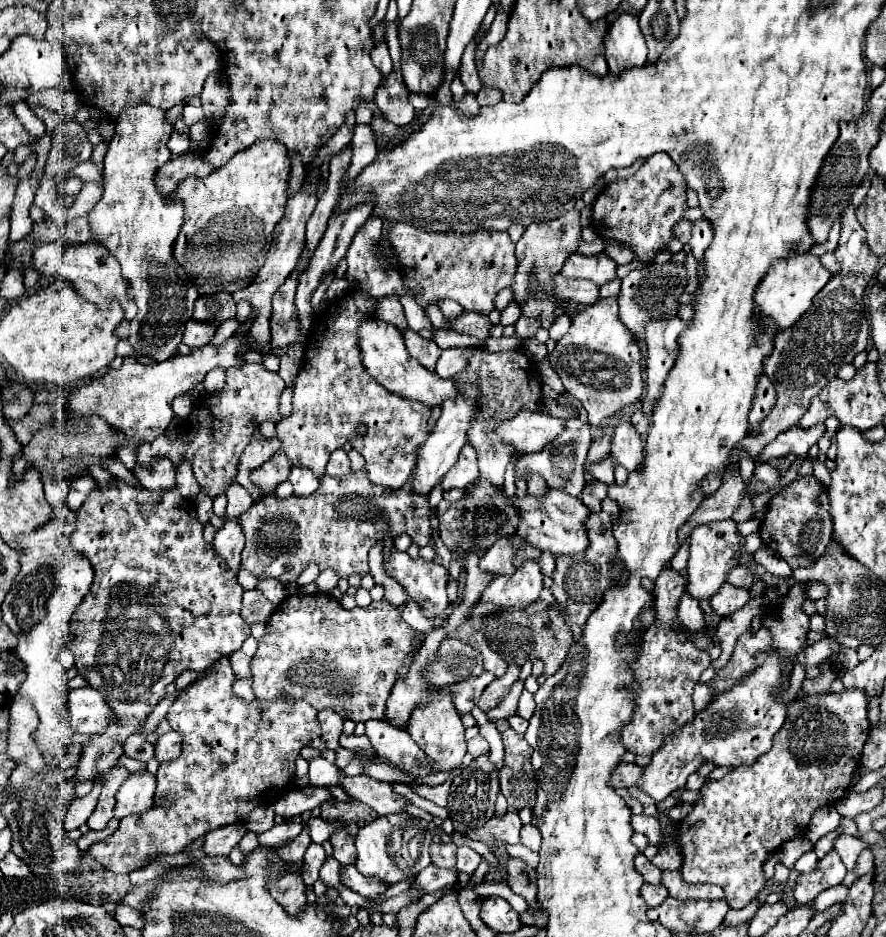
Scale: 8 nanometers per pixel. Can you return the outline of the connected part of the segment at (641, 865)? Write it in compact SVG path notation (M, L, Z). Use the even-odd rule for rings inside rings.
M638 853L638 859L634 859L634 865L638 867L638 871L644 875L646 883L652 885L662 885L662 871L658 867L654 867L650 861L646 861L646 857L642 853Z

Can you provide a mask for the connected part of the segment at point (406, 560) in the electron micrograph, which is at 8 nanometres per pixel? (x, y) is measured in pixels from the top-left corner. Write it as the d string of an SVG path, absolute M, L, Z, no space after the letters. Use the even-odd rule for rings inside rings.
M392 551L392 557L388 563L384 563L386 573L394 577L410 595L412 601L416 601L428 615L438 615L448 607L446 597L446 579L448 571L434 563L424 559L410 559L408 553Z

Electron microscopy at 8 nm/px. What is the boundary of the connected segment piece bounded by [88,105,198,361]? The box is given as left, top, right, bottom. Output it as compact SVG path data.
M140 105L130 111L122 111L116 123L114 137L108 145L108 153L104 157L104 193L88 215L90 227L96 233L96 241L106 245L110 253L120 261L122 277L126 277L126 281L130 283L130 297L134 297L138 303L138 315L130 321L124 319L116 327L116 335L128 339L130 345L141 345L145 350L156 349L156 361L166 361L168 357L172 357L182 339L184 325L192 319L194 301L198 299L196 287L190 283L186 271L172 257L172 243L182 227L182 205L168 205L154 185L154 171L172 155L166 147L170 133L172 125L166 123L164 111L158 111L156 107Z

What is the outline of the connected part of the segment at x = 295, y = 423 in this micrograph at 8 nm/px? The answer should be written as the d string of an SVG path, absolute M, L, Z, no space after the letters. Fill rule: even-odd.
M362 290L350 291L350 294L347 293L337 301L328 303L326 309L320 311L308 333L304 365L294 381L296 385L294 385L292 415L276 423L274 439L280 439L280 451L292 461L294 467L308 467L318 479L324 477L326 473L326 463L330 459L330 453L334 449L344 447L346 439L350 439L352 447L358 453L362 453L366 459L366 471L370 473L370 481L382 487L398 489L406 483L406 479L412 475L418 463L418 447L430 435L428 421L432 417L432 411L418 401L410 401L386 391L386 387L382 387L374 377L366 375L358 359L356 329L358 323L362 323L362 319L372 315L374 315L374 299L368 293L362 293ZM360 427L368 429L368 437L358 437Z

